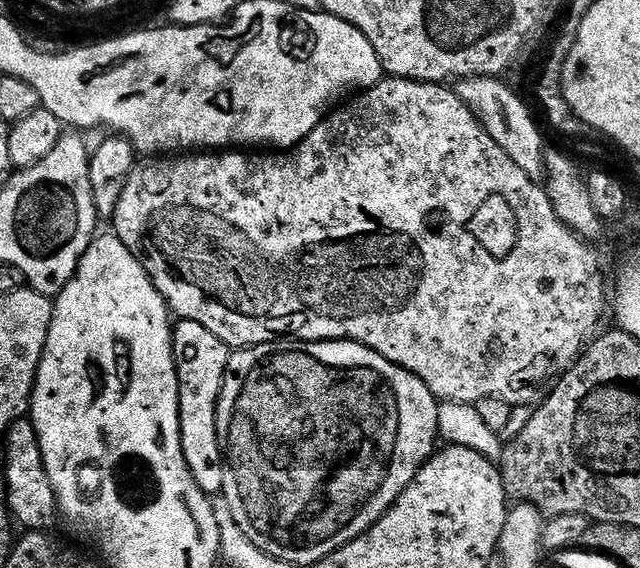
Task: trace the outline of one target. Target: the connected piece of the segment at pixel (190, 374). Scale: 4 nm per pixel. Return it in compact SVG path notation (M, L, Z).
M180 320L174 328L174 351L180 374L180 441L186 466L201 490L209 494L223 493L226 488L226 452L222 447L222 424L220 428L220 391L224 388L224 375L228 372L230 349L198 322Z

